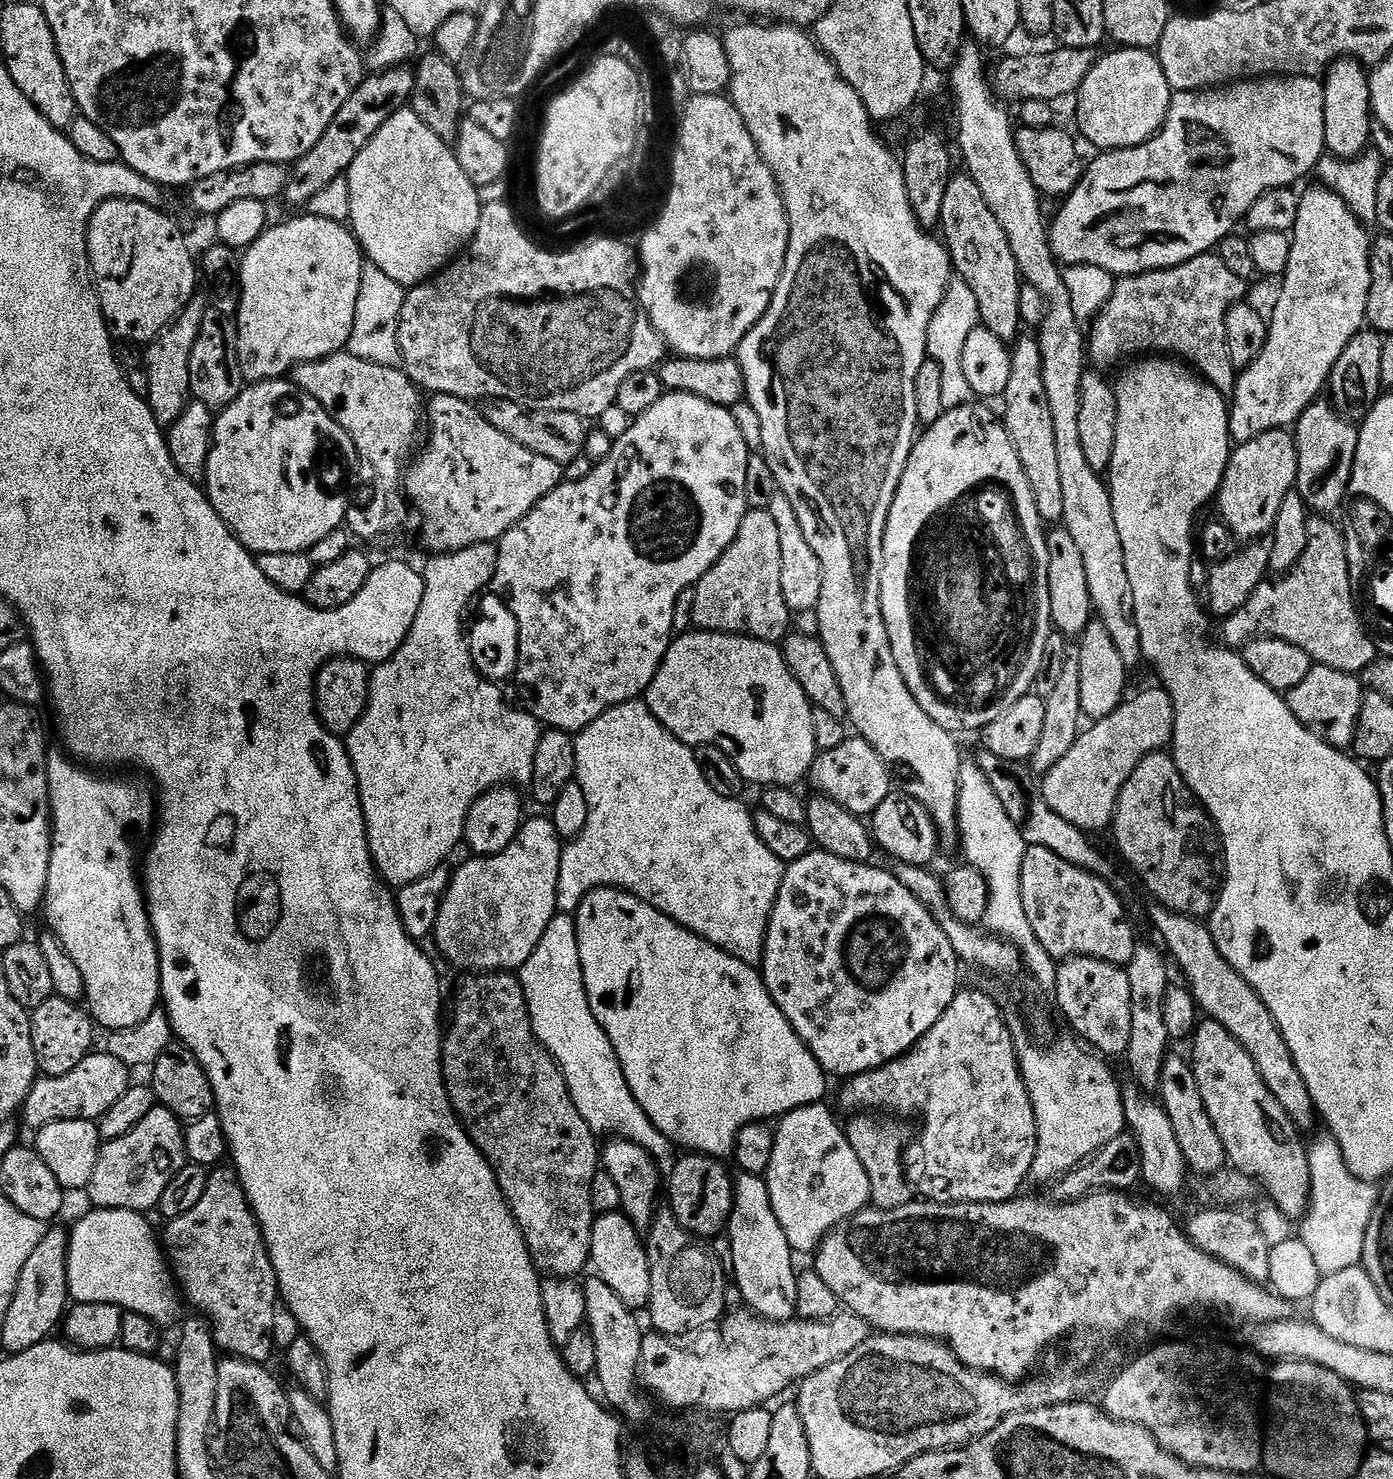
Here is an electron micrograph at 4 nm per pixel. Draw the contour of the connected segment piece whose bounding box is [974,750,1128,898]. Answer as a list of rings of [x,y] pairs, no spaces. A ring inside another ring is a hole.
[[[983,750],[977,752],[978,754],[975,753],[974,756],[976,765],[982,770],[982,774],[986,774],[986,778],[990,778],[990,786],[994,786],[998,800],[1005,807],[1006,814],[1010,814],[1010,822],[1020,825],[1020,833],[1029,848],[1054,850],[1054,854],[1058,854],[1058,858],[1066,858],[1066,862],[1109,881],[1112,889],[1121,898],[1127,897],[1127,882],[1122,877],[1116,876],[1115,866],[1088,841],[1091,840],[1089,833],[1074,826],[1074,822],[1066,822],[1066,818],[1062,818],[1059,814],[1054,814],[1054,810],[1050,810],[1043,791],[1038,790],[1037,785],[1036,788],[1032,785],[1031,778],[1033,779],[1034,773],[1025,761],[998,758],[998,754],[990,754]]]

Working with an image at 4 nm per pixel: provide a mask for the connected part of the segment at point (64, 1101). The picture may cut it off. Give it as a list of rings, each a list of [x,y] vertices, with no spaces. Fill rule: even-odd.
[[[107,1050],[93,1051],[82,1062],[78,1062],[78,1066],[74,1066],[74,1070],[70,1070],[70,1074],[62,1074],[61,1076],[41,1075],[26,1098],[22,1117],[24,1116],[25,1122],[32,1127],[32,1130],[38,1130],[50,1122],[58,1122],[59,1120],[99,1121],[100,1116],[106,1114],[106,1110],[110,1110],[110,1106],[114,1106],[114,1102],[118,1102],[118,1098],[122,1098],[122,1094],[126,1094],[126,1090],[130,1086],[128,1076],[130,1076],[129,1068],[122,1062],[118,1062],[118,1058],[111,1056]]]

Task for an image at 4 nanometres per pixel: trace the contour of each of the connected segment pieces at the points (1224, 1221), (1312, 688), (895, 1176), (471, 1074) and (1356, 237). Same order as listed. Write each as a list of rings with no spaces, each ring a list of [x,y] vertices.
[[[1208,1206],[1205,1212],[1192,1216],[1186,1223],[1188,1239],[1194,1246],[1198,1246],[1206,1254],[1218,1258],[1226,1266],[1238,1270],[1248,1280],[1254,1280],[1257,1284],[1267,1285],[1270,1278],[1270,1240],[1264,1237],[1264,1232],[1248,1216],[1243,1216],[1243,1211],[1233,1210],[1228,1206]]]
[[[1313,663],[1310,674],[1286,693],[1286,699],[1294,718],[1298,718],[1302,726],[1309,728],[1321,740],[1328,741],[1331,748],[1348,750],[1352,747],[1365,691],[1359,675]]]
[[[892,1114],[853,1116],[856,1117],[846,1124],[848,1141],[850,1146],[854,1146],[854,1154],[858,1154],[858,1162],[862,1162],[866,1170],[866,1178],[870,1178],[871,1203],[882,1210],[894,1210],[909,1203],[913,1199],[914,1189],[906,1171],[906,1145],[909,1140],[908,1128],[900,1121],[903,1119]]]
[[[511,971],[503,972],[477,972],[463,977],[460,989],[456,992],[456,1005],[452,1008],[452,1029],[447,1029],[442,1040],[442,1070],[444,1071],[444,1089],[452,1103],[452,1109],[456,1111],[456,1117],[468,1130],[474,1146],[490,1162],[490,1166],[496,1171],[496,1177],[500,1183],[500,1189],[508,1199],[508,1209],[514,1214],[522,1234],[526,1238],[528,1248],[532,1251],[532,1260],[537,1269],[548,1276],[563,1276],[576,1278],[580,1271],[589,1267],[592,1258],[592,1223],[597,1218],[597,1213],[592,1211],[590,1202],[590,1182],[594,1182],[594,1174],[601,1171],[601,1149],[596,1148],[598,1136],[592,1132],[586,1120],[579,1114],[578,1109],[571,1100],[571,1092],[567,1086],[560,1065],[555,1058],[543,1047],[532,1029],[530,1010],[527,1008],[527,999],[524,997],[523,986],[519,979]]]
[[[1323,186],[1315,187],[1300,196],[1298,222],[1290,233],[1290,262],[1284,271],[1284,285],[1272,308],[1272,316],[1270,312],[1266,346],[1262,346],[1262,354],[1258,354],[1256,361],[1237,375],[1236,389],[1230,397],[1228,430],[1237,445],[1275,428],[1287,429],[1295,425],[1308,406],[1317,403],[1319,396],[1316,395],[1325,391],[1328,375],[1334,370],[1334,362],[1338,362],[1338,354],[1346,350],[1346,342],[1350,342],[1366,324],[1372,265],[1369,229],[1360,223],[1338,194]]]

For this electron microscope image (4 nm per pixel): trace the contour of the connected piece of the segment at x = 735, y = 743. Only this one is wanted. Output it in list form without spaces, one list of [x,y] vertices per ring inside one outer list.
[[[699,630],[677,635],[650,682],[646,703],[654,718],[682,743],[689,746],[712,744],[721,748],[749,785],[783,788],[799,785],[799,780],[811,773],[818,755],[812,704],[802,686],[798,686],[794,674],[790,674],[783,651],[775,644],[755,640],[753,636]]]

